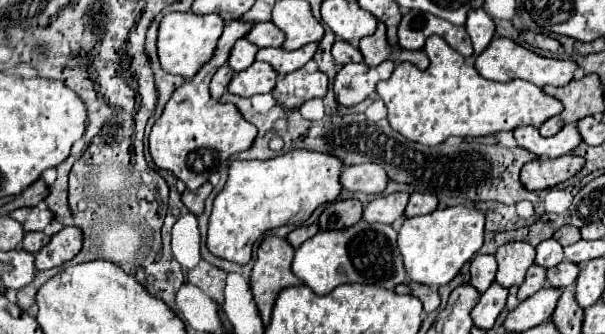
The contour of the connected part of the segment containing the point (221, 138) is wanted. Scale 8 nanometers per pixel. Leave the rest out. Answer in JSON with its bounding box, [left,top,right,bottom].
[150,22,256,190]

